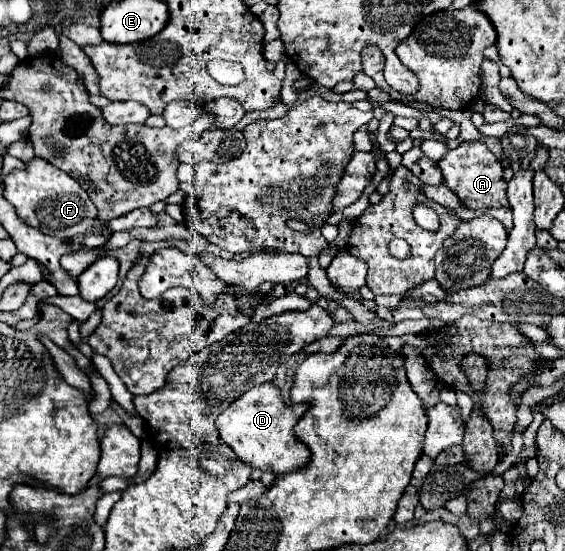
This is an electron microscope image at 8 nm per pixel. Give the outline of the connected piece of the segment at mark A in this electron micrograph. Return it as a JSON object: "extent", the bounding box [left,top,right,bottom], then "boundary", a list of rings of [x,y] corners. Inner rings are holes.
{"extent":[439,142,509,210],"boundary":[[[461,142],[457,148],[449,150],[443,156],[443,160],[439,160],[439,168],[445,178],[443,184],[449,190],[453,190],[467,208],[477,210],[477,208],[509,206],[505,196],[507,182],[503,180],[503,168],[483,142]]]}

